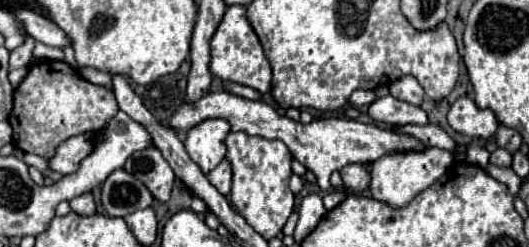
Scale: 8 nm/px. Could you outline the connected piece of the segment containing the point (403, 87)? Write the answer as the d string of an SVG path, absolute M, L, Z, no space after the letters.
M404 75L394 85L390 85L390 95L412 105L420 105L424 99L424 89L412 75Z

